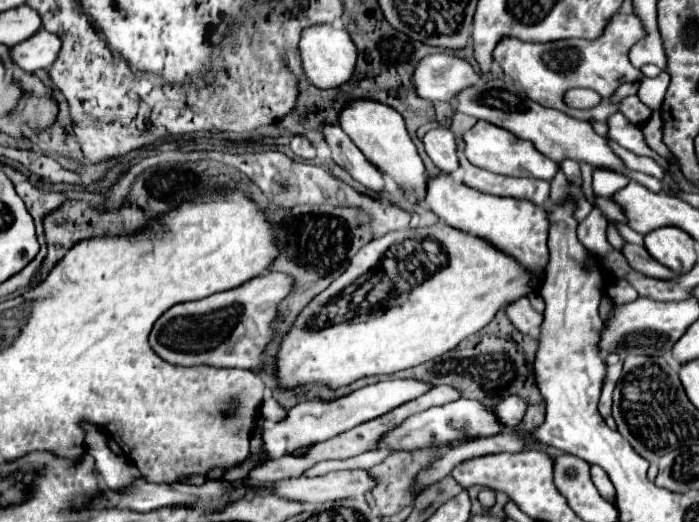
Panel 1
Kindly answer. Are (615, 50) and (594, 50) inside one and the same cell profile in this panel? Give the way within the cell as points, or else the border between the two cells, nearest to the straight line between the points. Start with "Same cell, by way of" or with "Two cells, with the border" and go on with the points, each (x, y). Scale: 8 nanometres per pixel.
Same cell, by way of (613, 58), (601, 65)

